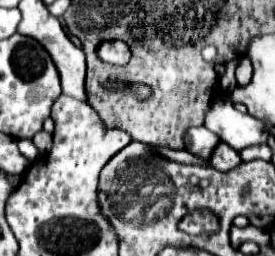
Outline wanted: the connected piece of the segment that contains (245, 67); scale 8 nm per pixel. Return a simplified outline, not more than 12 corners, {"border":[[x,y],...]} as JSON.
{"border":[[247,58],[239,60],[235,70],[237,84],[247,86],[253,74]]}

